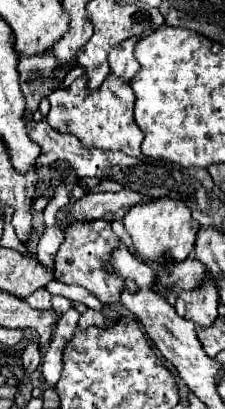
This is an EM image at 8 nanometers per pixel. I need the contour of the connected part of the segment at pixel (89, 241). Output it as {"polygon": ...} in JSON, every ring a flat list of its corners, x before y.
{"polygon":[[104,219,70,225,66,229,66,239,56,255,56,267,54,267,56,279,62,283,74,283,74,285,88,289,102,303,116,303,120,299,122,289,128,287,132,291,132,287,136,287,132,281,122,281,122,279,118,279,102,269,102,261,110,259,110,253,118,241,120,239,112,233,110,223]]}

